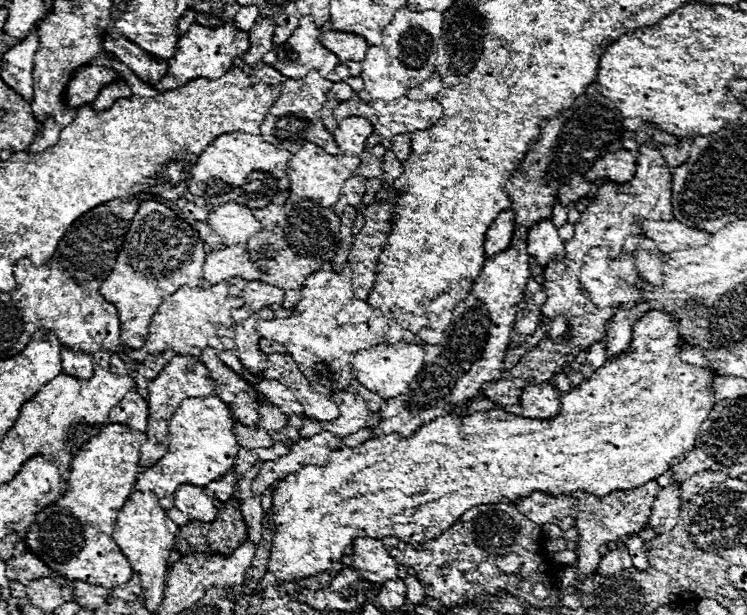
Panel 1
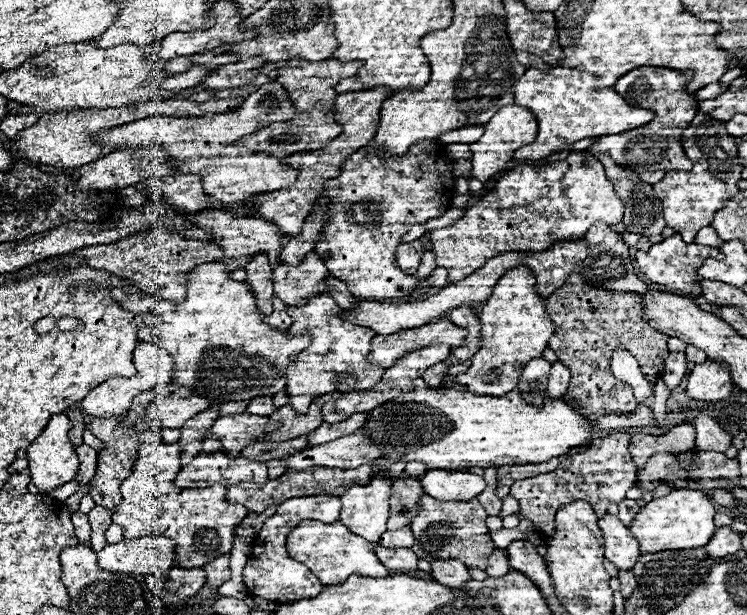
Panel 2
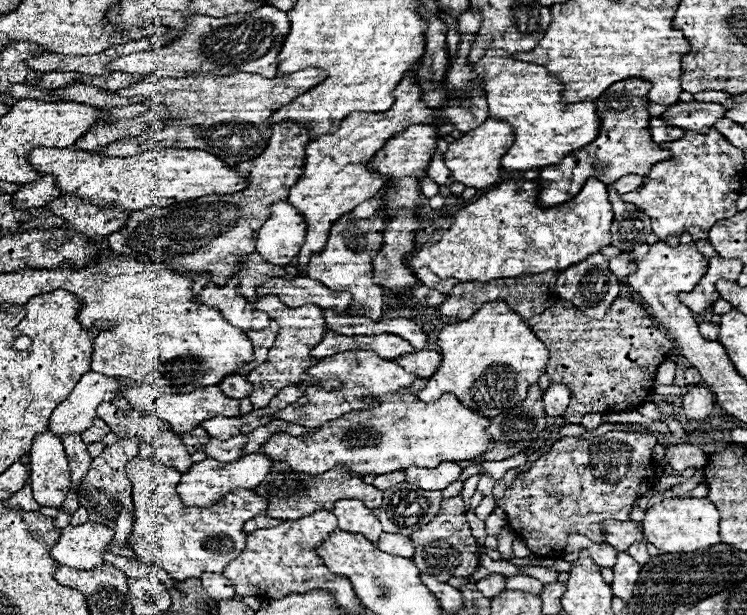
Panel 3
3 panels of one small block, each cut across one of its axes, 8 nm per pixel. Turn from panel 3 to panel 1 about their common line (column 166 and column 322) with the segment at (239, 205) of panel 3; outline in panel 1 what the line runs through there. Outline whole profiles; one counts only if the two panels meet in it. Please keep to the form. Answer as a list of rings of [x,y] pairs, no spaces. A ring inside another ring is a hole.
[[[310,200],[294,204],[270,202],[268,206],[254,210],[254,216],[262,222],[262,230],[258,236],[248,240],[248,250],[250,258],[262,266],[262,282],[270,284],[270,260],[278,260],[276,268],[272,270],[272,284],[282,290],[302,288],[304,278],[318,270],[326,260],[332,260],[338,252],[340,218],[332,208],[318,206]]]

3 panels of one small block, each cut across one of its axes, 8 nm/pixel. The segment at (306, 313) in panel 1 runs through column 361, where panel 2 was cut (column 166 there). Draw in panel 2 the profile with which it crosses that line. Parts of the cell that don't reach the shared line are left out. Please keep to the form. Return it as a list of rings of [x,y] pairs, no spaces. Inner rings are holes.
[[[220,262],[200,264],[190,270],[186,282],[186,300],[172,302],[160,296],[150,296],[142,290],[128,294],[122,286],[112,286],[110,294],[128,312],[150,312],[158,320],[148,328],[148,342],[166,348],[174,360],[172,384],[198,388],[196,392],[208,400],[250,400],[256,396],[274,396],[282,390],[280,378],[288,362],[310,338],[288,336],[262,322],[256,314],[256,300],[244,282],[230,280],[230,274]]]

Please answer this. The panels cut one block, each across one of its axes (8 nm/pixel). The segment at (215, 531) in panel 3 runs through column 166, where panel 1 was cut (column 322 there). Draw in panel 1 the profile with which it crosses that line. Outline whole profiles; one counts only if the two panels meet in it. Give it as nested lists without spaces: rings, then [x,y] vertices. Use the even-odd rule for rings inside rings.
[[[650,310],[646,316],[642,316],[640,320],[634,322],[632,326],[632,342],[630,348],[626,352],[622,352],[618,358],[608,360],[602,368],[594,370],[594,374],[586,380],[582,380],[582,384],[574,386],[572,390],[568,390],[566,394],[562,394],[562,406],[560,412],[554,418],[546,418],[546,420],[534,420],[534,418],[524,418],[512,412],[506,412],[502,408],[490,408],[484,412],[474,412],[470,416],[458,416],[458,414],[450,414],[450,416],[440,416],[428,424],[424,424],[422,428],[418,428],[414,434],[410,434],[408,438],[398,436],[398,434],[380,434],[374,436],[370,440],[366,440],[364,444],[358,444],[354,448],[344,446],[342,450],[334,450],[330,456],[330,462],[326,466],[314,466],[314,464],[306,464],[302,470],[288,474],[288,478],[284,478],[282,482],[278,482],[278,488],[272,494],[272,520],[274,520],[274,540],[272,540],[272,550],[270,550],[270,560],[268,560],[268,570],[264,574],[264,578],[260,580],[260,586],[276,586],[276,582],[284,582],[284,580],[302,580],[308,576],[314,576],[318,572],[340,572],[342,568],[350,568],[352,566],[352,542],[354,538],[386,538],[386,536],[396,536],[404,542],[426,542],[430,538],[436,538],[440,532],[448,530],[468,508],[472,506],[480,506],[480,504],[496,504],[502,498],[508,498],[512,502],[516,502],[518,498],[526,498],[532,492],[546,492],[550,496],[558,496],[558,494],[570,494],[574,490],[588,490],[596,496],[606,496],[614,490],[628,490],[628,488],[636,488],[642,486],[650,480],[654,480],[656,476],[664,474],[678,458],[678,454],[690,452],[696,444],[698,438],[698,430],[700,424],[708,418],[716,398],[714,392],[710,390],[712,386],[712,378],[714,372],[708,368],[696,368],[690,366],[686,362],[682,362],[678,358],[678,346],[680,346],[680,332],[678,332],[678,324],[662,310]]]

